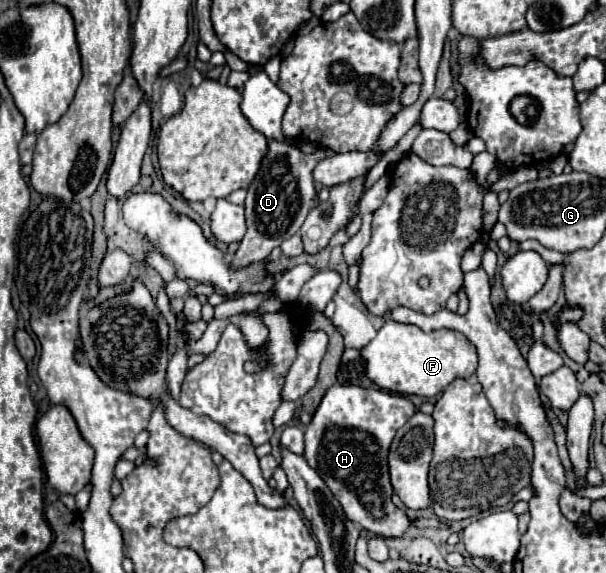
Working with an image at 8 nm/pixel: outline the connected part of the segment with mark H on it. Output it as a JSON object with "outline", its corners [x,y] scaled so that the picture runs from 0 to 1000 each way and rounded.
{"outline":[[[546,674],[523,719],[517,723],[513,740],[503,747],[503,803],[510,813],[533,834],[533,841],[543,848],[550,866],[566,883],[576,908],[592,914],[609,932],[619,932],[625,939],[662,939],[668,925],[678,918],[678,908],[668,890],[655,887],[645,876],[649,852],[642,845],[642,824],[639,824],[639,792],[645,768],[652,754],[685,723],[682,702],[665,695],[662,688],[649,688],[625,677],[596,677],[596,674]]]}

